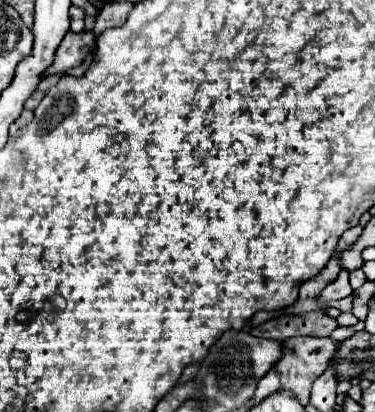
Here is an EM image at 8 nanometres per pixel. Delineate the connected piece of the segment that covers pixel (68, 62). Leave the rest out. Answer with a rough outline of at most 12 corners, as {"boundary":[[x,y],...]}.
{"boundary":[[68,31],[44,75],[78,67],[96,45],[92,31]]}

